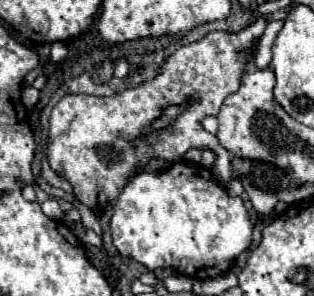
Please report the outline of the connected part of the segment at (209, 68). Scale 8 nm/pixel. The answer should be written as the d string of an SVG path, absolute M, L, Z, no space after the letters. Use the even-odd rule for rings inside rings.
M258 18L256 24L240 32L210 32L202 40L182 46L164 64L160 76L146 82L134 90L124 90L110 98L98 98L88 94L68 94L64 96L50 114L48 128L48 162L62 178L74 186L74 194L96 214L120 194L134 168L148 164L152 158L164 158L168 162L182 160L184 152L190 148L208 148L216 155L212 173L216 180L226 186L230 184L230 154L218 142L218 138L200 126L204 116L216 116L220 102L240 86L240 74L248 66L240 66L240 58L232 54L236 46L248 46L248 38L262 36L268 20ZM194 100L176 118L174 124L160 132L150 128L150 122L160 116L170 104L184 104Z

